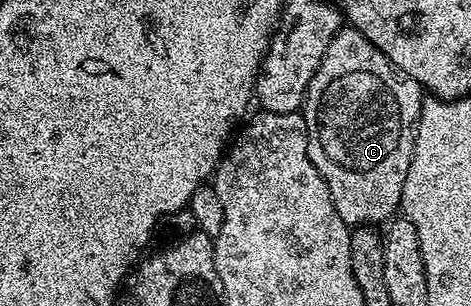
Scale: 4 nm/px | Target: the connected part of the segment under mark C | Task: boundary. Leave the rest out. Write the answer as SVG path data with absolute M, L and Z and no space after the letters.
M344 26L328 42L328 50L308 86L300 111L306 123L308 158L324 178L332 206L336 206L336 214L346 224L378 226L381 220L389 221L399 211L423 99L424 90L417 82L402 75L362 32Z

